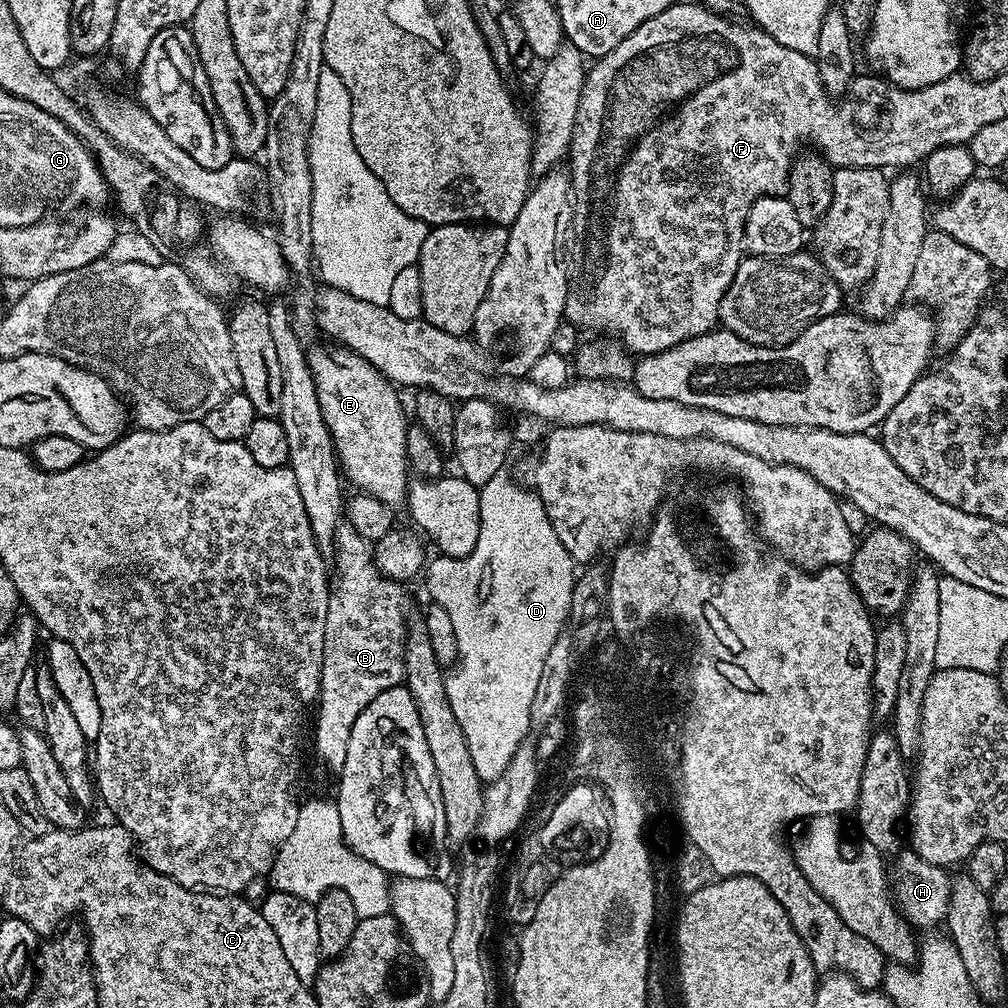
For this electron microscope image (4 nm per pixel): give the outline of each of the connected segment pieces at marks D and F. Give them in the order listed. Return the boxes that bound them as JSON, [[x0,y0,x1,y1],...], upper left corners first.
[[426,474,578,782],[564,14,844,356]]

